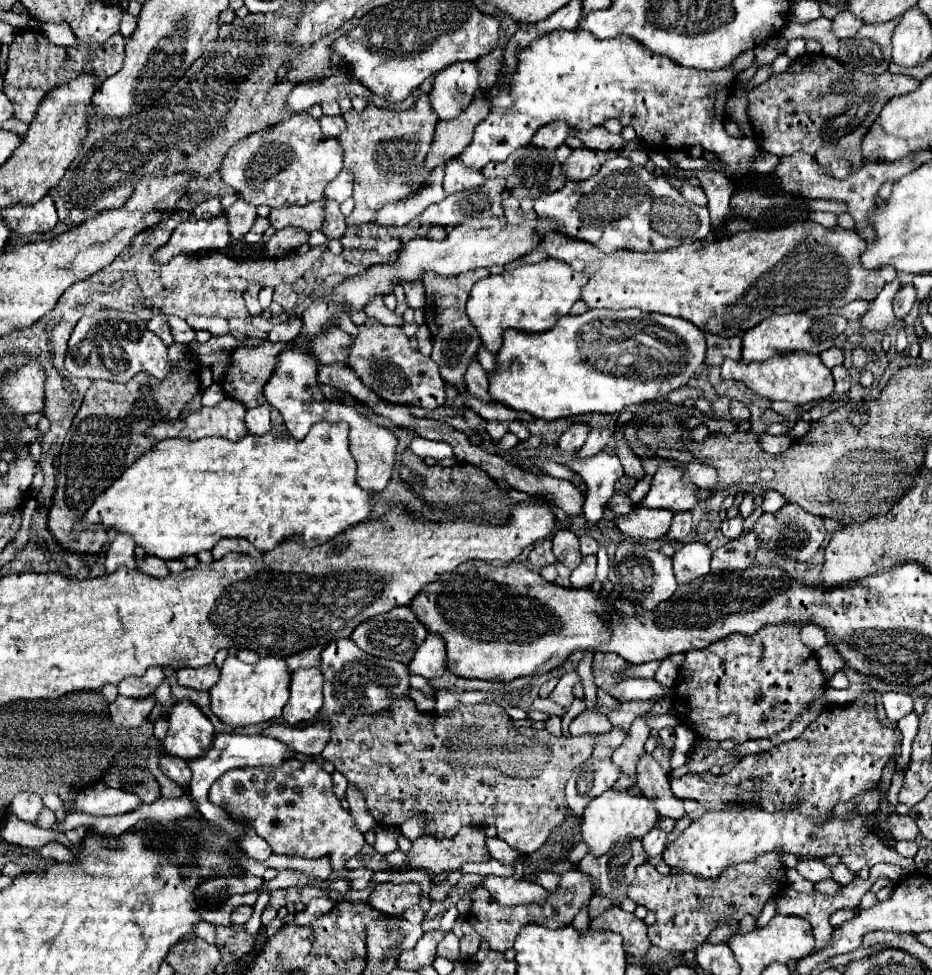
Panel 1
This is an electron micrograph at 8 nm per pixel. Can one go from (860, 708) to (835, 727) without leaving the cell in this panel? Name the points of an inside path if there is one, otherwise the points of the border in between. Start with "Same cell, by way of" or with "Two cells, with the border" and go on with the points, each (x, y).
Same cell, by way of (845, 713)

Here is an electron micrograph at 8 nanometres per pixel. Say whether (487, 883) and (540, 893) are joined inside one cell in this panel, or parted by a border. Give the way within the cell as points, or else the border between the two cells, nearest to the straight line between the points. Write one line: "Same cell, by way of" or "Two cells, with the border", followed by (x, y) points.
Same cell, by way of (530, 890)

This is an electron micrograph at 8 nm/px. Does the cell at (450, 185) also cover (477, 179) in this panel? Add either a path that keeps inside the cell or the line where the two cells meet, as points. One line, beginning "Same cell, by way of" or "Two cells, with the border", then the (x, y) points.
Same cell, by way of (451, 177)

